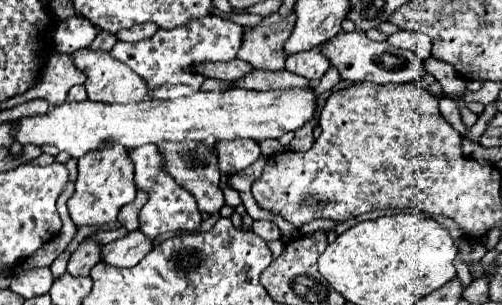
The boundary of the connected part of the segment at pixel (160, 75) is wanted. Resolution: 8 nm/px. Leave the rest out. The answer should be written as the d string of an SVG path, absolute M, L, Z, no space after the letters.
M206 16L206 20L194 20L194 24L186 24L186 28L176 30L158 30L152 38L142 42L118 42L110 50L110 54L132 68L140 78L146 80L148 94L154 100L174 100L192 96L200 90L202 82L208 76L196 72L196 66L206 62L230 62L236 58L246 28L238 22L222 16Z

